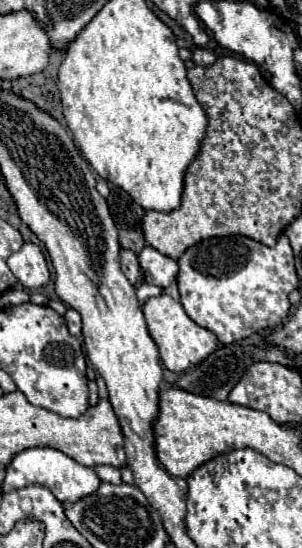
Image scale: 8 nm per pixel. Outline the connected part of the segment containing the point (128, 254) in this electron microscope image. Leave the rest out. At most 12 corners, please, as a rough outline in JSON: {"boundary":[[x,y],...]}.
{"boundary":[[121,248],[119,264],[133,286],[143,284],[135,252]]}

